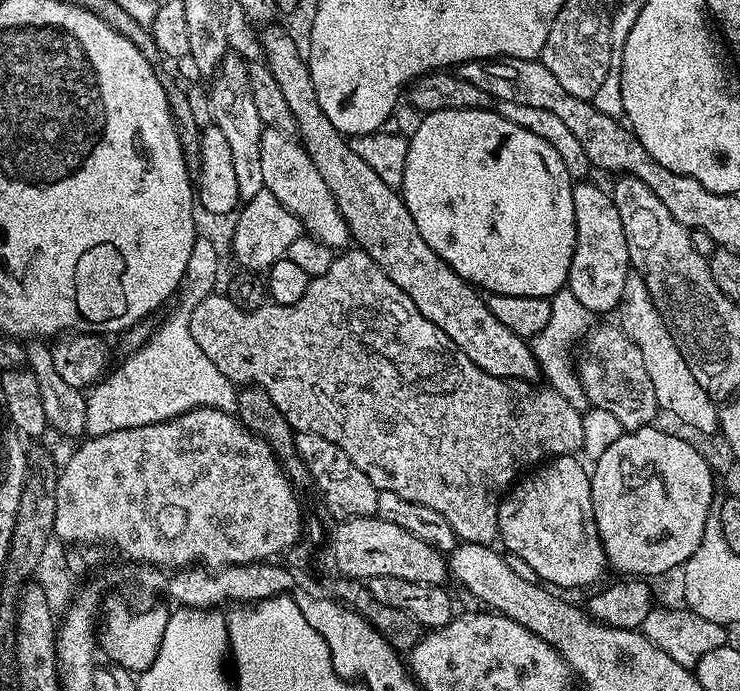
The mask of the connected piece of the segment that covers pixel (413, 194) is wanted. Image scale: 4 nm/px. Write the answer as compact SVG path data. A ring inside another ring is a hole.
M455 108L454 110L438 110L429 112L416 128L416 133L408 140L406 154L406 178L402 195L410 210L410 218L416 220L418 234L426 238L426 246L447 262L463 280L483 290L485 293L498 295L530 295L551 298L565 287L568 282L568 271L572 261L572 251L576 245L576 223L574 222L574 198L572 185L562 158L556 156L554 146L550 146L538 134L530 134L530 130L522 130L514 122L502 118L499 111L488 108Z

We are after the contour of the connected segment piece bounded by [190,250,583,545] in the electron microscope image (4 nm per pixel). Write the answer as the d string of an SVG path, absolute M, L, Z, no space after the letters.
M344 250L333 259L330 270L321 276L313 276L309 279L306 294L298 298L298 302L293 304L273 304L271 302L263 304L258 310L247 312L238 306L226 294L213 294L202 298L198 306L194 306L192 317L190 318L190 332L194 342L198 342L198 347L230 378L237 386L252 386L266 390L270 398L274 398L274 406L282 410L286 422L296 432L313 432L322 434L330 442L334 442L350 457L350 462L374 482L374 486L381 492L396 492L398 498L406 498L410 502L418 502L422 506L430 506L430 510L438 510L450 526L456 531L457 537L466 544L487 544L491 545L500 535L498 518L500 517L500 502L502 497L513 487L514 481L525 470L539 465L545 458L555 458L557 456L570 456L581 451L583 446L582 436L582 412L575 408L562 394L558 394L550 386L536 389L527 380L505 380L502 376L486 374L370 258L370 254L359 250Z

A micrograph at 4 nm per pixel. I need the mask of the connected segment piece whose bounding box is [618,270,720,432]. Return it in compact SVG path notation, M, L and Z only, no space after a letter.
M629 271L626 286L622 290L622 298L618 309L619 327L631 338L634 346L642 350L642 362L646 362L646 374L650 374L650 383L654 386L654 398L658 398L658 406L668 412L673 420L681 420L688 428L696 432L712 432L720 428L720 413L717 401L698 386L694 374L690 374L690 366L686 366L686 358L678 350L672 340L664 319L658 314L654 302L650 298L650 290L646 290L646 282L636 271Z

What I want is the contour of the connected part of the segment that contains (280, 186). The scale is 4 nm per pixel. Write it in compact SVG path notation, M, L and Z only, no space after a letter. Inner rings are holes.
M265 128L262 134L262 178L266 191L274 194L283 208L300 219L300 227L307 235L333 250L349 247L350 233L346 218L342 218L336 208L330 186L322 182L318 166L310 162L308 151L299 139L293 138L289 133L279 132L277 128Z

